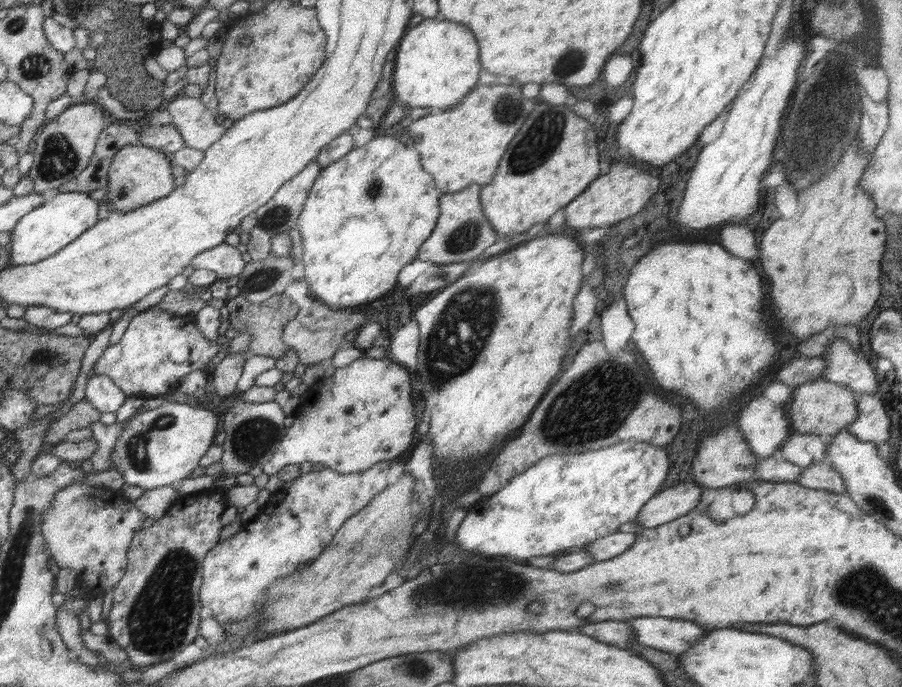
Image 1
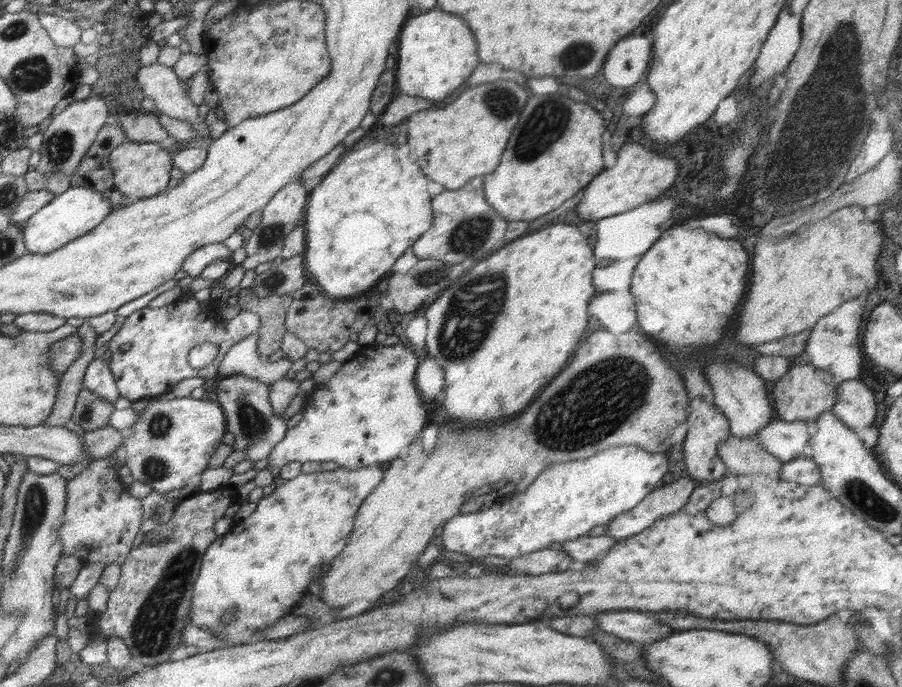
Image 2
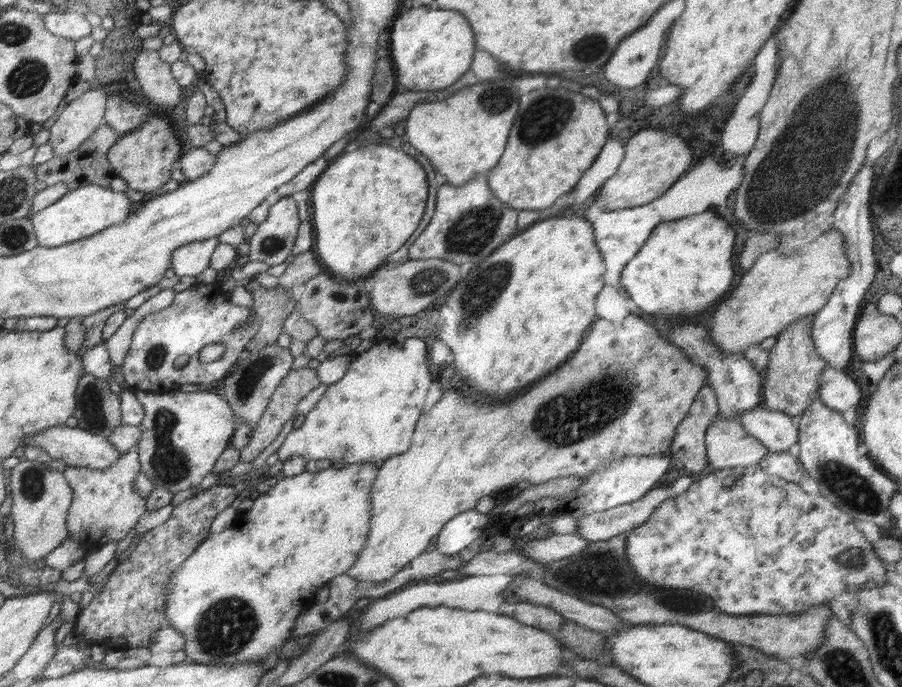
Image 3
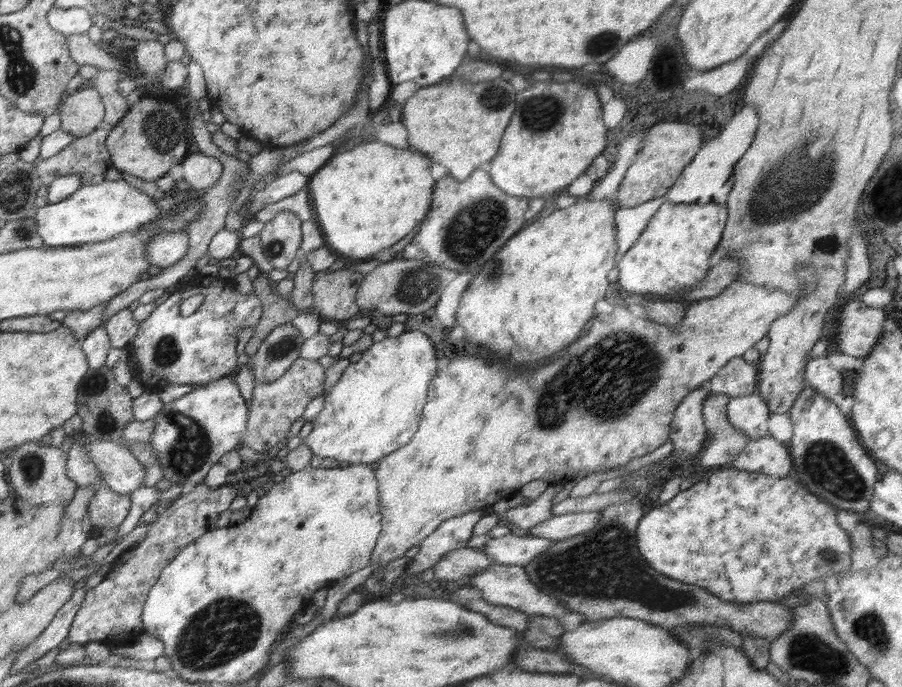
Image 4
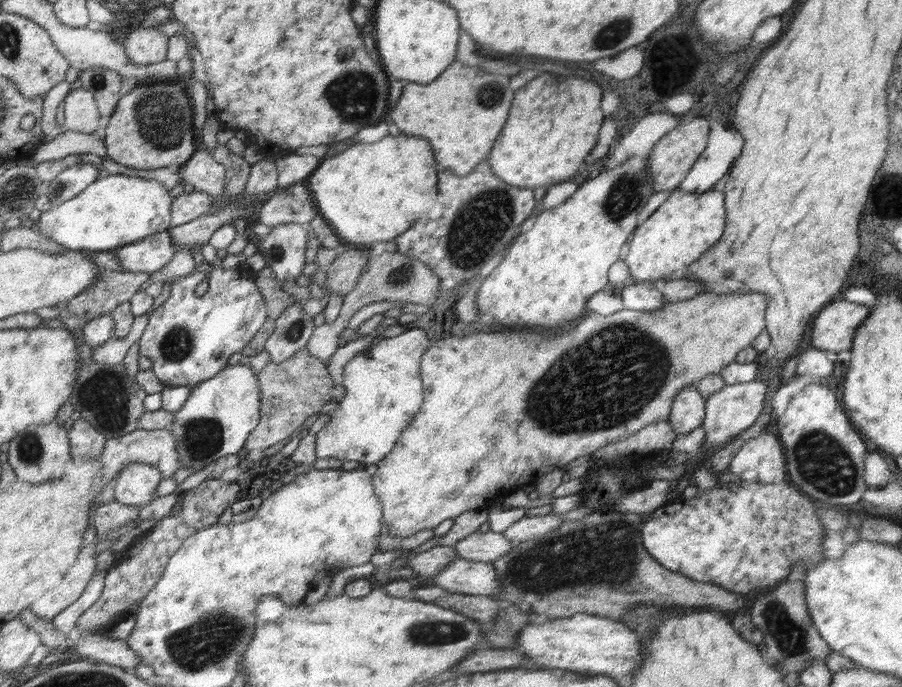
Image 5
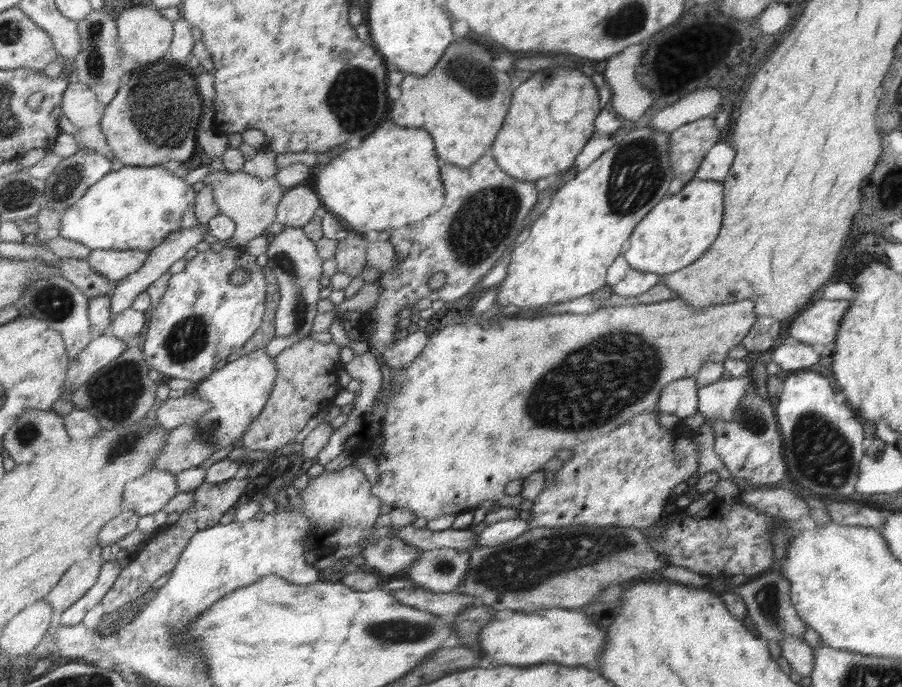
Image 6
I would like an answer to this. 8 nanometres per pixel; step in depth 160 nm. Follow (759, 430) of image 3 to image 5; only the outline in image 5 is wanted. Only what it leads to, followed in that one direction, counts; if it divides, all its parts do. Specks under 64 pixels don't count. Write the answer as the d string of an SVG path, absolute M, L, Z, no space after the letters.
M741 382L736 384L725 384L718 392L714 392L706 399L706 416L703 418L702 427L705 430L705 445L711 448L714 445L722 444L742 432L746 432L754 425L763 411L767 386L762 382Z

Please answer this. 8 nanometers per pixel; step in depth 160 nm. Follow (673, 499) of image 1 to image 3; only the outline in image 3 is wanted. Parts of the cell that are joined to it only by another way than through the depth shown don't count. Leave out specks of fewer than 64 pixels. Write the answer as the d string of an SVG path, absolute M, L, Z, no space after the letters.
M690 475L678 478L670 488L652 489L638 501L605 510L602 513L590 514L578 520L577 534L590 541L605 541L617 534L628 533L637 526L646 523L650 514L672 497L682 494L693 484Z

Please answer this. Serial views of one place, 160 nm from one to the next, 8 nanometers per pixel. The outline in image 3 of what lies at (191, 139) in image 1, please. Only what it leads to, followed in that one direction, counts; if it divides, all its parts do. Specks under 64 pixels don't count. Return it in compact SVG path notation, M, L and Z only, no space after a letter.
M156 50L138 54L134 70L146 101L161 106L176 106L180 102L182 87L171 73L171 65L160 59Z

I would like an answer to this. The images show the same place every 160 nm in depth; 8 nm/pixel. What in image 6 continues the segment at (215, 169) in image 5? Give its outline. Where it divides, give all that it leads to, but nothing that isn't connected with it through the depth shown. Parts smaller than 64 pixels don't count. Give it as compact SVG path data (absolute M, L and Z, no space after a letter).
M214 170L203 181L206 185L212 187L214 200L220 212L235 221L232 242L225 245L230 248L246 246L247 242L262 235L264 230L268 229L275 222L277 206L286 191L274 177L260 180L253 174L246 174L240 171L236 173L228 171L222 173Z

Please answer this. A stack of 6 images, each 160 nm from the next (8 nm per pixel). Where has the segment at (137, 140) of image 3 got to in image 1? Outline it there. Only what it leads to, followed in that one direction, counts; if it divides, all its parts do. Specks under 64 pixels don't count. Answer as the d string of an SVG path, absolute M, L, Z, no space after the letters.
M140 144L125 146L114 155L109 166L108 182L108 194L104 201L110 211L123 213L150 205L160 197L174 192L174 178L170 174L170 164L166 156L155 148Z

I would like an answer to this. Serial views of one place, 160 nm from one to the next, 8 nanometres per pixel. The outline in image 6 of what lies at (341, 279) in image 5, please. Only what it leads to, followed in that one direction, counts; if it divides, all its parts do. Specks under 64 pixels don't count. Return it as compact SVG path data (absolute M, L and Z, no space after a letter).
M348 232L337 243L333 257L337 263L337 272L346 273L353 278L360 275L367 265L366 251L369 244L362 234Z

